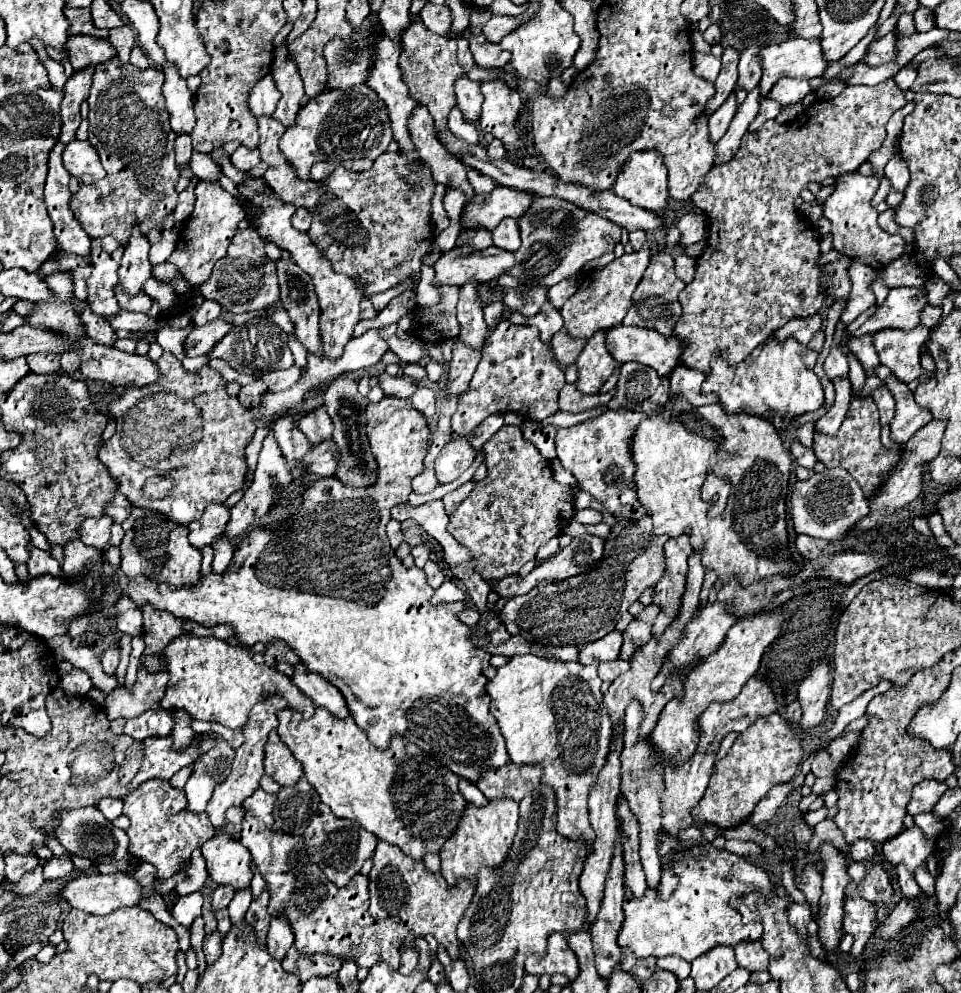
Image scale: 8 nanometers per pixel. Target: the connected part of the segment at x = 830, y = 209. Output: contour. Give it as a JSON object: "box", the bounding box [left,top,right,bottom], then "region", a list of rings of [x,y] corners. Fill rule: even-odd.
{"box":[824,172,904,270],"region":[[[852,172],[852,174],[842,174],[836,178],[836,188],[834,192],[826,198],[824,202],[824,216],[832,222],[832,242],[834,248],[848,254],[850,260],[854,262],[866,262],[872,268],[880,270],[884,266],[888,266],[890,262],[894,262],[896,258],[900,258],[904,254],[904,238],[900,234],[888,234],[884,232],[876,218],[878,212],[872,208],[872,196],[878,190],[880,180],[876,176],[862,176],[860,172]]]}

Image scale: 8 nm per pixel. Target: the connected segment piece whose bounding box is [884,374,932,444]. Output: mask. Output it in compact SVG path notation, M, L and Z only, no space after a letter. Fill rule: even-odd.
M890 374L884 384L888 386L888 390L892 392L894 400L896 400L896 416L890 422L890 430L892 430L892 440L896 440L898 444L906 444L908 438L912 438L922 426L926 426L932 420L930 410L920 408L914 402L914 394L910 392L910 388L900 382L894 374Z

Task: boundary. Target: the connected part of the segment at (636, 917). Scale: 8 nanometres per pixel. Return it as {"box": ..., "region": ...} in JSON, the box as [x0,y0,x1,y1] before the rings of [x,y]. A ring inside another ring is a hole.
{"box":[618,826,774,962],"region":[[[690,826],[678,834],[678,838],[660,830],[658,834],[658,856],[668,858],[670,870],[678,876],[678,886],[668,900],[658,900],[658,888],[648,888],[642,898],[636,898],[628,888],[624,888],[624,922],[618,932],[618,946],[632,948],[638,958],[646,956],[680,956],[692,962],[716,944],[736,946],[742,941],[760,941],[763,926],[759,921],[743,923],[740,912],[730,908],[728,900],[732,896],[746,896],[748,892],[762,892],[772,898],[774,886],[762,868],[752,866],[744,858],[720,852],[712,846],[696,826]]]}

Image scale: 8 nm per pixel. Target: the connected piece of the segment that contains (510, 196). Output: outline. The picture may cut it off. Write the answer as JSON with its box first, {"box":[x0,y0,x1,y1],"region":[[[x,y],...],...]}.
{"box":[462,186,530,230],"region":[[[496,186],[490,194],[474,194],[462,212],[462,226],[466,230],[494,230],[506,216],[520,218],[530,200],[530,194],[506,186]]]}

